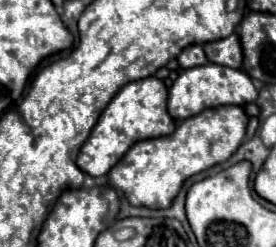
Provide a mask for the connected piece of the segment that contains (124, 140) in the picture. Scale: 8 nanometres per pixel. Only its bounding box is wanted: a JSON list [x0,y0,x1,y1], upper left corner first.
[76,77,176,177]

